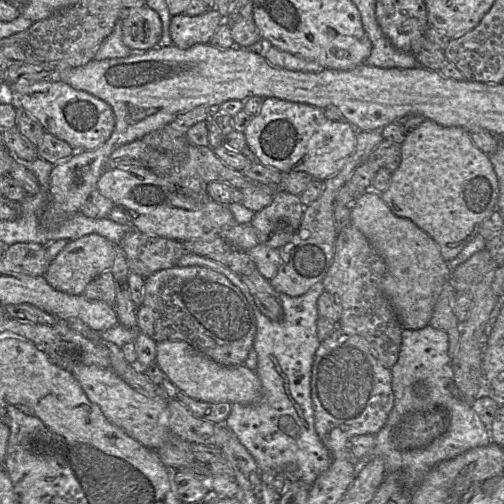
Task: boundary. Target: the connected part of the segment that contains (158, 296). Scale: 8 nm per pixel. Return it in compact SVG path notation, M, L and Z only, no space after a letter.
M174 266L144 280L144 299L137 308L137 327L156 343L184 341L222 366L243 365L253 343L257 322L251 305L224 275L202 266Z

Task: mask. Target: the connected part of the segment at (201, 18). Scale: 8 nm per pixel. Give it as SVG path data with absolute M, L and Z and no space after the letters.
M216 8L198 16L185 13L172 16L169 30L173 45L188 49L195 44L209 43L224 19Z

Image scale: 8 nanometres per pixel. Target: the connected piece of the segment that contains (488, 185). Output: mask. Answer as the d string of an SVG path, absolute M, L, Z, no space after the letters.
M425 120L418 127L408 132L406 139L400 146L401 163L391 174L390 183L387 189L382 192L381 198L393 214L406 218L415 223L420 229L426 232L437 244L441 256L445 261L454 259L472 240L478 236L483 221L497 209L498 179L489 156L482 152L473 143L470 132L461 127L444 127L432 120Z

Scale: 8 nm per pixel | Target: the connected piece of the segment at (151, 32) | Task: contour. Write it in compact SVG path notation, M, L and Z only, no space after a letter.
M147 5L133 11L122 21L123 44L136 53L157 47L161 37L161 18Z

